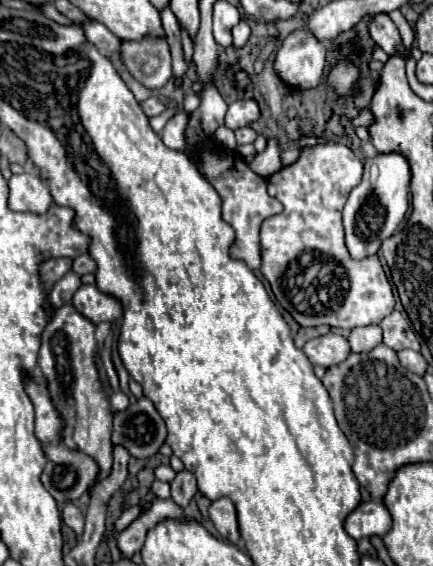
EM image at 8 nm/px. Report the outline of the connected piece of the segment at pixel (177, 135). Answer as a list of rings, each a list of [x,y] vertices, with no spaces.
[[[180,110],[174,118],[170,118],[170,122],[166,124],[164,132],[162,132],[162,140],[168,148],[174,148],[174,150],[184,150],[188,154],[192,154],[192,150],[186,146],[184,142],[184,128],[186,128],[186,122],[188,122],[188,114],[184,110]]]

